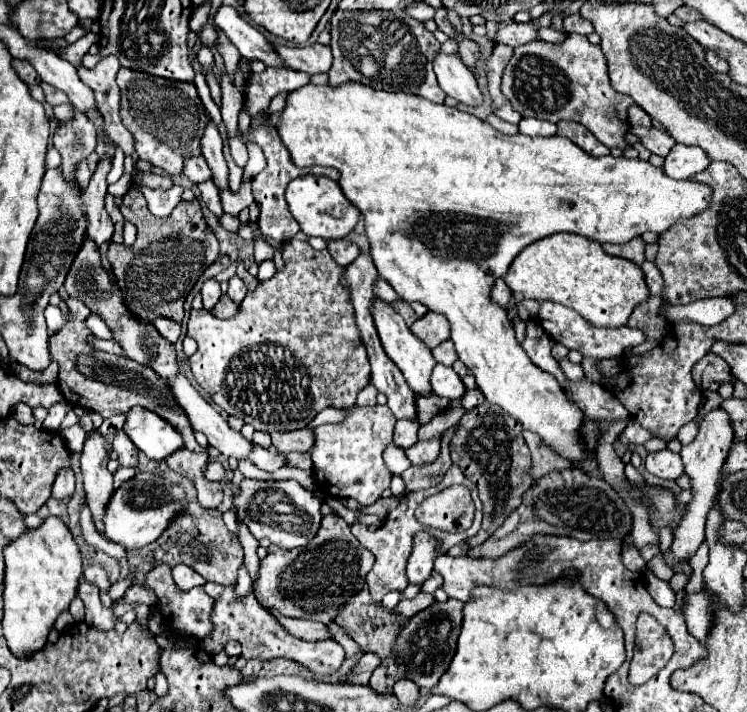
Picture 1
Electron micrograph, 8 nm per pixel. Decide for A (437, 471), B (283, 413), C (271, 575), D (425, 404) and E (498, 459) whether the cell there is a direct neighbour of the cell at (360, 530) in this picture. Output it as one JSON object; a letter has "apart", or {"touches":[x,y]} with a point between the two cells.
{"A":{"touches":[433,485]},"B":"apart","C":{"touches":[365,548]},"D":"apart","E":{"touches":[465,475]}}

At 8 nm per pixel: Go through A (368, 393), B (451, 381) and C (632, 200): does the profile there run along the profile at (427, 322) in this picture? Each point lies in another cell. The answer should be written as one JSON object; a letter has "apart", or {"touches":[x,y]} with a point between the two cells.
{"A":"apart","B":"apart","C":{"touches":[445,318]}}

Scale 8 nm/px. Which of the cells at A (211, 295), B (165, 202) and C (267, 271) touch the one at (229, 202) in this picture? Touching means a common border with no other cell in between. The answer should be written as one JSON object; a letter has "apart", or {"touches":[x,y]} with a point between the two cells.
{"A":"apart","B":"apart","C":"apart"}

